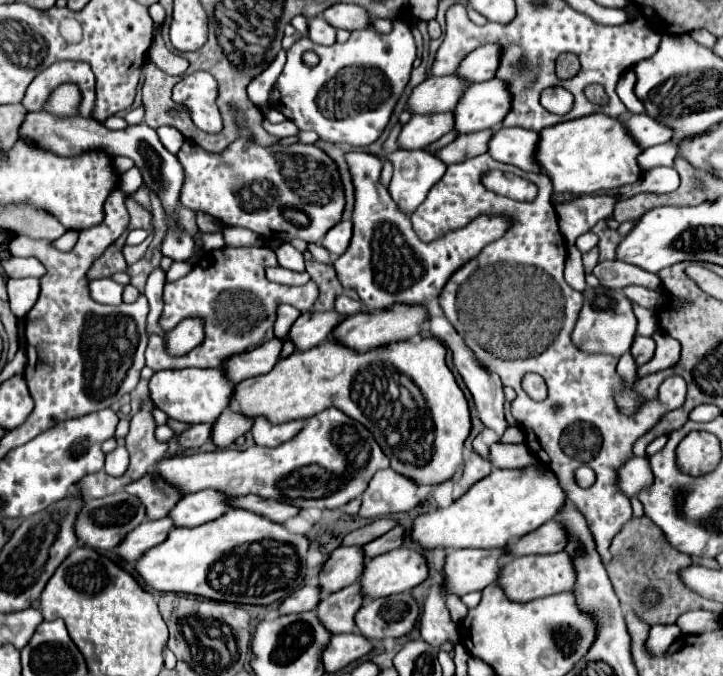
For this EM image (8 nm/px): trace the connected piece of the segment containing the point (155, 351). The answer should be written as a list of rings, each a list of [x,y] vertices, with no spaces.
[[[223,247],[217,251],[207,251],[185,277],[167,283],[163,293],[165,307],[158,321],[159,326],[168,331],[183,317],[201,315],[207,319],[207,337],[203,345],[195,347],[187,355],[171,357],[165,353],[163,337],[152,334],[145,351],[147,367],[151,367],[153,371],[185,367],[219,367],[225,357],[233,353],[251,351],[264,343],[268,329],[273,329],[277,305],[289,303],[295,309],[301,309],[301,313],[311,311],[319,295],[317,283],[309,281],[301,287],[269,283],[265,277],[265,267],[269,267],[271,261],[275,261],[275,253],[267,247]]]

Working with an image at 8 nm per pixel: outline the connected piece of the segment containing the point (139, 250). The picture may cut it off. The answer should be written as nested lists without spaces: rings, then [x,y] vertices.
[[[149,233],[149,237],[147,237],[141,245],[137,245],[137,247],[129,247],[129,245],[125,245],[125,247],[123,247],[123,257],[125,257],[125,261],[127,261],[129,265],[135,263],[135,261],[139,261],[139,259],[145,255],[145,251],[147,251],[151,239],[153,239],[153,233]]]

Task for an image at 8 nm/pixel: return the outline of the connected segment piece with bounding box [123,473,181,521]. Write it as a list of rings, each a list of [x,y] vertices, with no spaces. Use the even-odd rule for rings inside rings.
[[[151,473],[125,485],[123,491],[127,491],[129,495],[135,495],[137,499],[141,499],[141,503],[145,503],[149,521],[165,517],[169,513],[169,509],[181,499],[181,495],[177,495],[177,491],[173,491],[173,487],[161,483]]]

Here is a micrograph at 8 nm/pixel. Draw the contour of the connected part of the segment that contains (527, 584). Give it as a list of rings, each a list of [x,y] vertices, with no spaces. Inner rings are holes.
[[[563,551],[553,555],[527,555],[527,557],[515,557],[509,563],[505,563],[495,583],[505,591],[505,597],[513,599],[515,603],[525,603],[539,597],[569,591],[575,583],[575,573],[569,555],[565,555]]]

